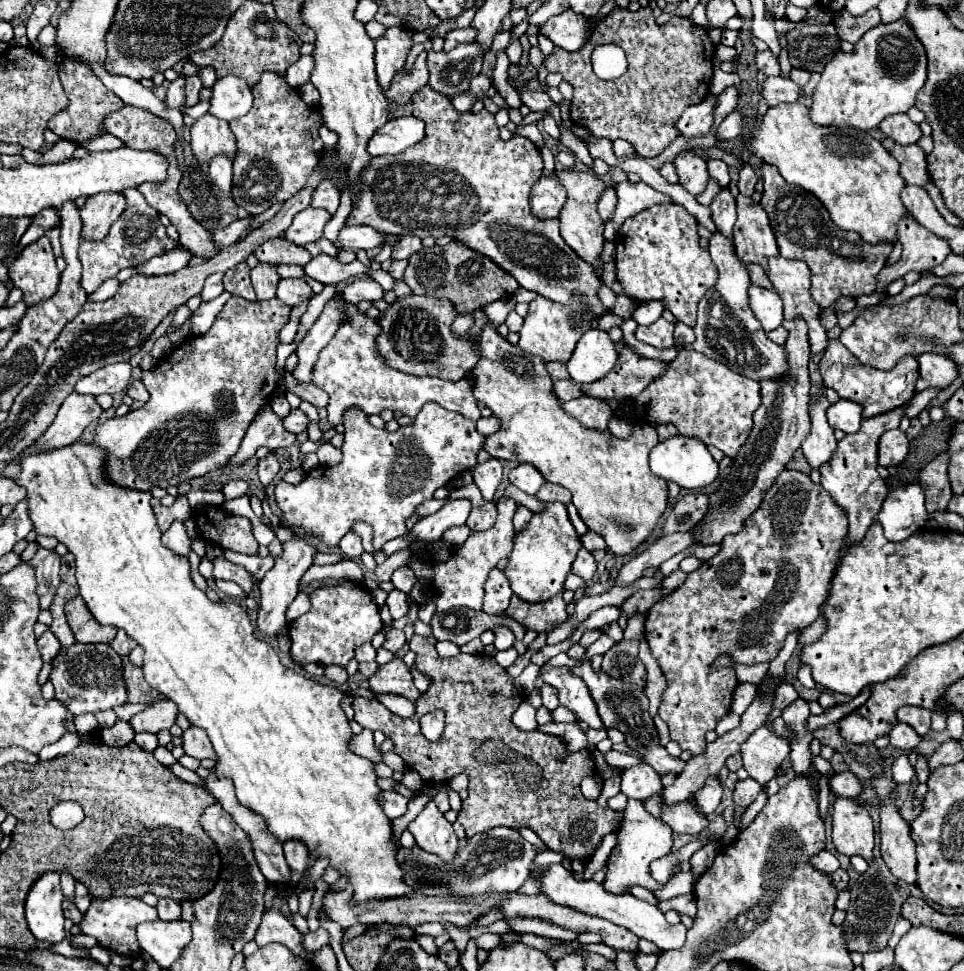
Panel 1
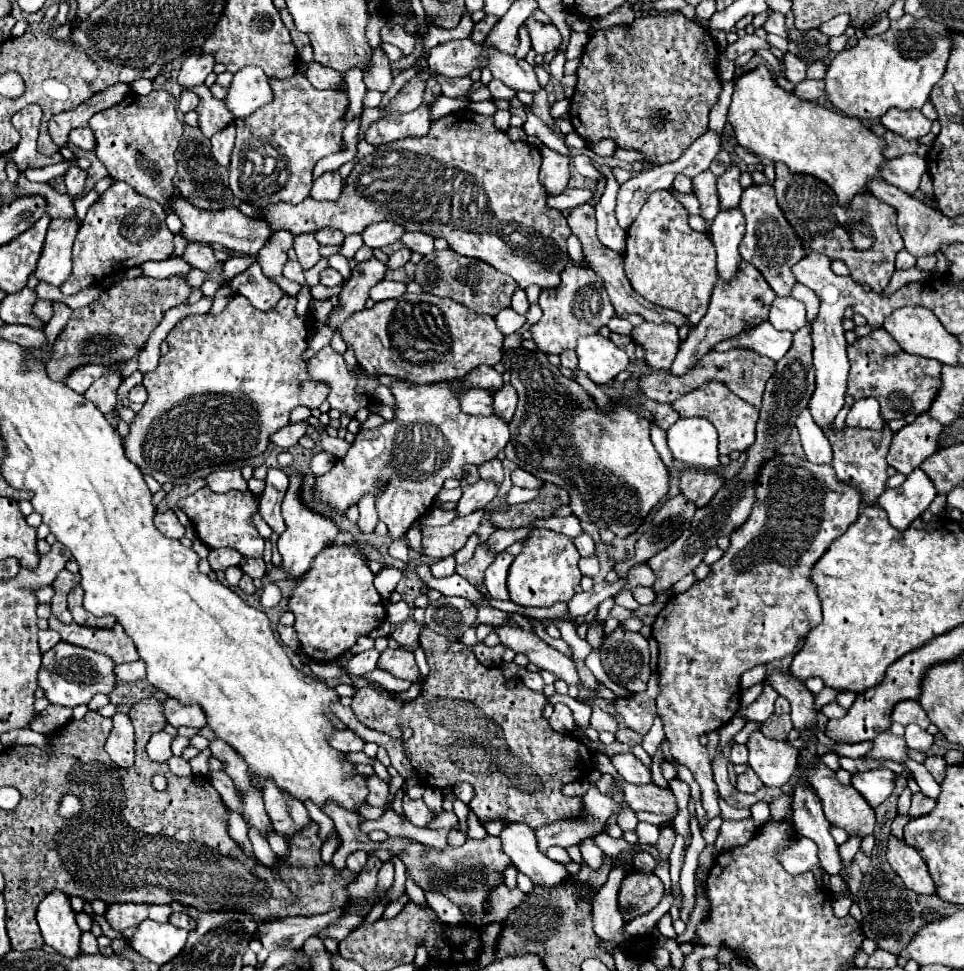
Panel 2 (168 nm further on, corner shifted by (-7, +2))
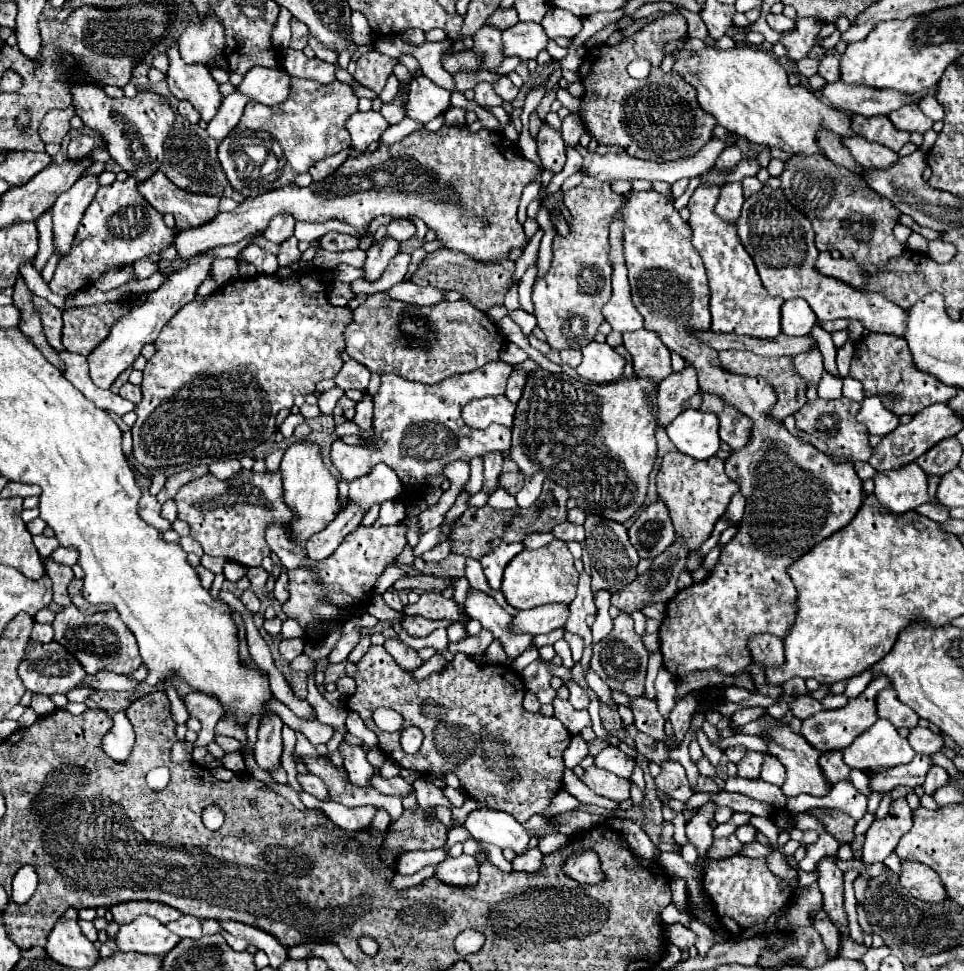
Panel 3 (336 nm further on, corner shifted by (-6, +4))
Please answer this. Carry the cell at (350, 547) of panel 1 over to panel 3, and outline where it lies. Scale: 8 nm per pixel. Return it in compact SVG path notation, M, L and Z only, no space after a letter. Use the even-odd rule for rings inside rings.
M379 463L369 475L359 477L349 485L349 499L359 503L359 507L367 513L373 505L383 505L387 499L397 499L401 491L403 487L395 471L391 471L385 463Z

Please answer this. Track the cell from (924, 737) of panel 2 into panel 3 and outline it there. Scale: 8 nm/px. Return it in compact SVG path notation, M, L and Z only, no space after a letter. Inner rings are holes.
M913 727L909 733L909 743L919 755L931 755L937 753L943 747L941 735L935 735L931 729L925 727Z

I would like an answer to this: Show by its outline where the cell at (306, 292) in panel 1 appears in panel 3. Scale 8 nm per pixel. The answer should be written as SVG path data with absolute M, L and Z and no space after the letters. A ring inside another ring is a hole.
M291 237L291 239L287 239L285 243L279 245L277 259L279 259L281 267L287 267L287 265L291 265L291 263L295 263L295 261L301 259L301 251L297 247L297 239L295 237Z

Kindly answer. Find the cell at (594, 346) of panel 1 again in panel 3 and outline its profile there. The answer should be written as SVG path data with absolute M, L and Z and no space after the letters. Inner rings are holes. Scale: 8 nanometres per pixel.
M591 341L581 347L583 361L577 367L577 373L595 383L613 383L623 375L625 357L619 355L611 345Z

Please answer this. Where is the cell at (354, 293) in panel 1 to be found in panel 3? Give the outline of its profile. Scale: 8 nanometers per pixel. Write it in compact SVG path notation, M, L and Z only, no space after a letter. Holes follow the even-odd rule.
M401 281L397 285L393 285L387 295L391 295L391 299L399 299L399 301L409 301L415 305L435 305L439 301L443 301L443 293L435 287L421 287L415 285L411 281Z

